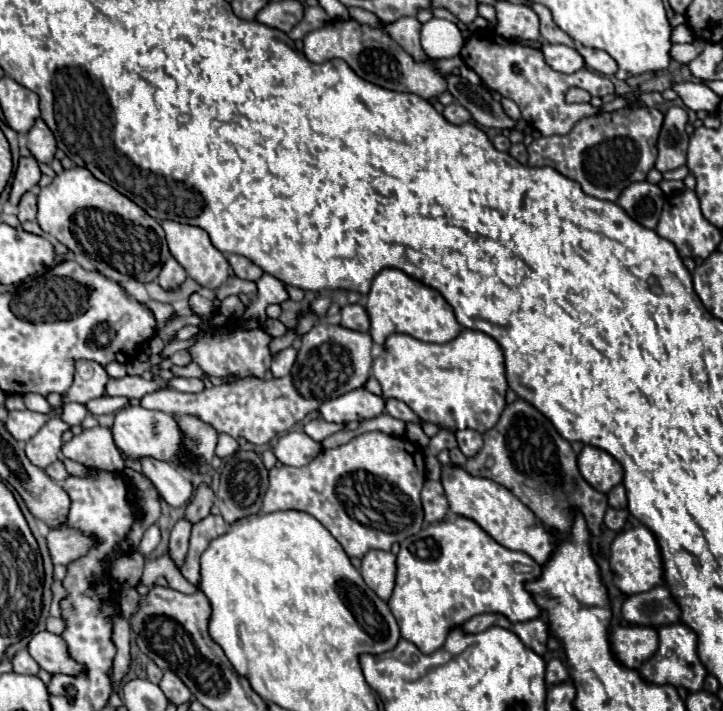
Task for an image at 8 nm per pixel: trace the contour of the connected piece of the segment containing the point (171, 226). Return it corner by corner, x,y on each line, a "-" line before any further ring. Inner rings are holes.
164,220
162,228
166,232
166,240
168,240
172,256
188,272
188,276
194,278
202,288
216,290
230,276
230,264
228,264
228,260
222,256
220,250
216,250
212,246
208,234
202,228
188,226
188,224
176,224
174,220

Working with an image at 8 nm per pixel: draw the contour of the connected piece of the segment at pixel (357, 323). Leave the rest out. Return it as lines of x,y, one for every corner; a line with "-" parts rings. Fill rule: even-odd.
348,304
340,310
340,314
342,314
340,326
348,328
348,330
356,330
356,332
368,332
370,330
368,314
360,304

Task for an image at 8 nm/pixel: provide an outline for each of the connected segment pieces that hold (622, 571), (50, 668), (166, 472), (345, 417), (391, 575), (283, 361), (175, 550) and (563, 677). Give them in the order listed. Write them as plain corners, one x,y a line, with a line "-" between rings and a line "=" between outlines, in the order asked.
630,528
616,536
610,552
610,568
614,572
614,584
628,596
648,592
660,584
664,584
664,568
662,568
662,552
658,548
656,536
646,528
=
48,630
32,636
28,644
28,652
38,662
38,666
50,674
78,676
84,672
84,666
70,656
64,638
=
140,460
140,466
148,480
156,486
160,498
170,506
182,508
192,500
194,486
184,470
160,460
=
358,388
356,392
348,392
344,396
338,396
336,400
326,400
318,412
326,422
352,422
352,420
368,420
384,410
384,400
380,396
370,394
364,388
=
372,550
362,558
362,578
382,600
390,600
396,586
396,556
392,552
=
290,346
290,348
282,350
282,352
278,352
278,354
272,358
272,368
270,368
272,374
274,374
276,378
286,376
286,374
290,372
294,360
296,360
296,348
=
182,518
170,532
170,546
168,546
168,556
174,560
176,568
184,564
186,552
188,552
188,540
190,540
190,524
=
552,658
552,660
546,664
546,682
548,682
548,684
560,684
560,682
566,682
568,678
570,678
570,672
568,672
568,668
564,666
562,660

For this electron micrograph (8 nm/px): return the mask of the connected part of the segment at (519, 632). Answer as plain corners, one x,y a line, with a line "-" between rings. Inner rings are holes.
536,618
536,620
530,620
530,622
514,624
512,632
528,648
532,648
536,654
540,654
540,656
546,654
546,642
548,642
548,636
550,636
550,628
548,628
548,622
544,618

